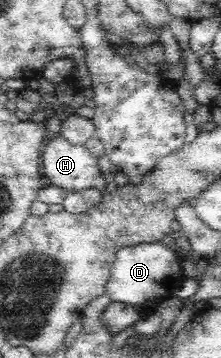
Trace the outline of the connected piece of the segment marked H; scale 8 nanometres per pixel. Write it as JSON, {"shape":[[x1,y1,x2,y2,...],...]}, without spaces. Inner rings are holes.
{"shape":[[62,133,50,134,41,152,40,171,54,186,63,188,70,194,89,188,105,190,110,188,110,180,99,171,97,159,90,154,85,145,73,145]]}

